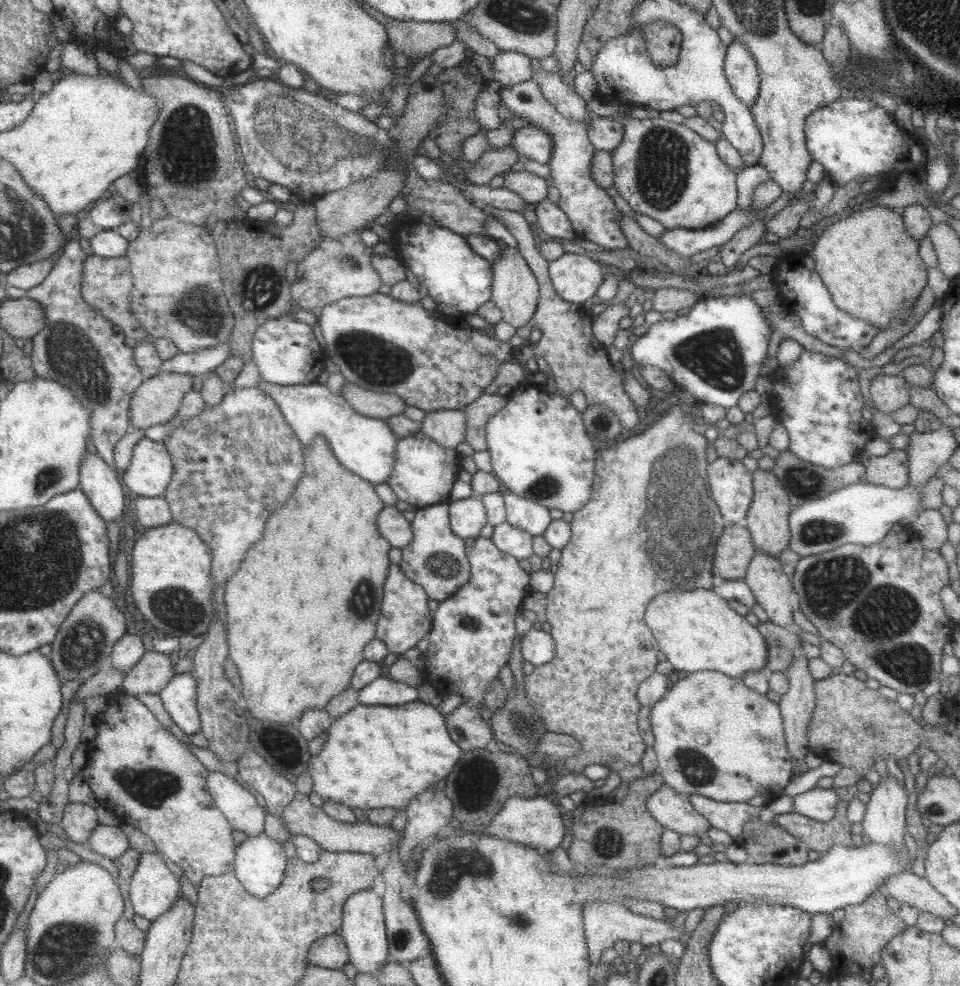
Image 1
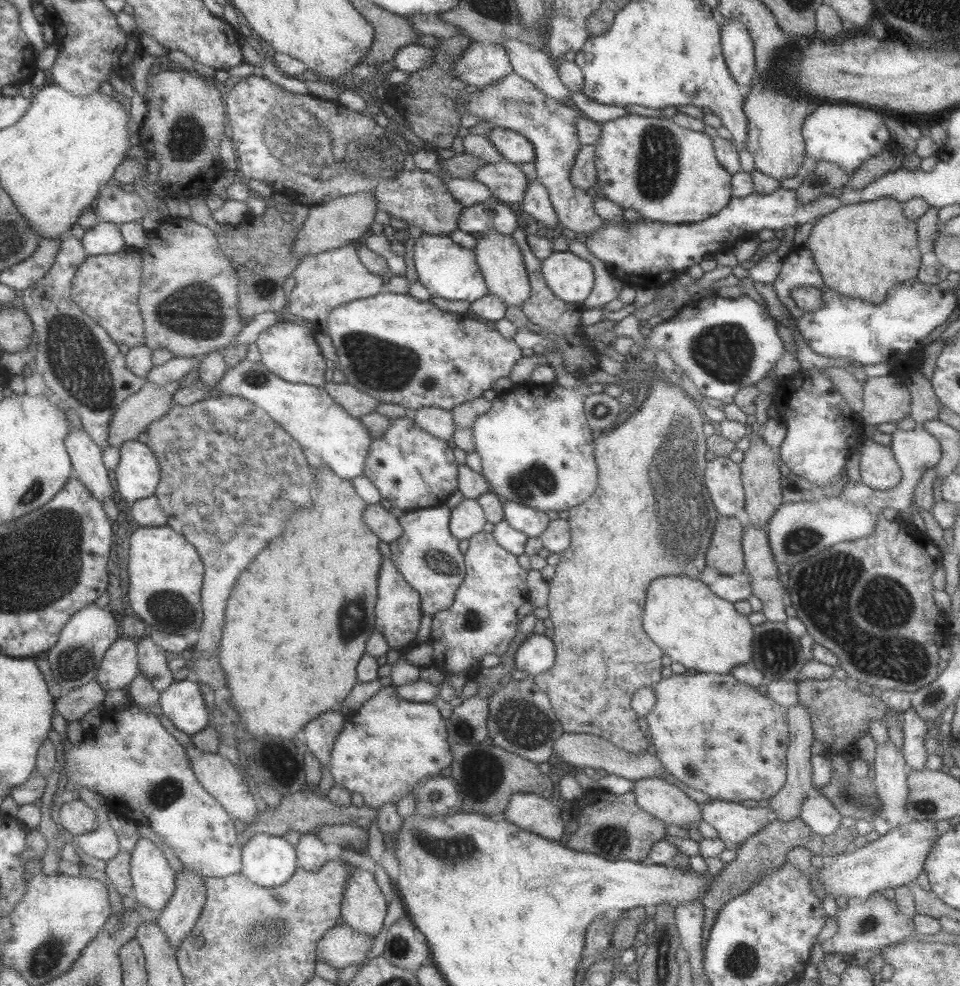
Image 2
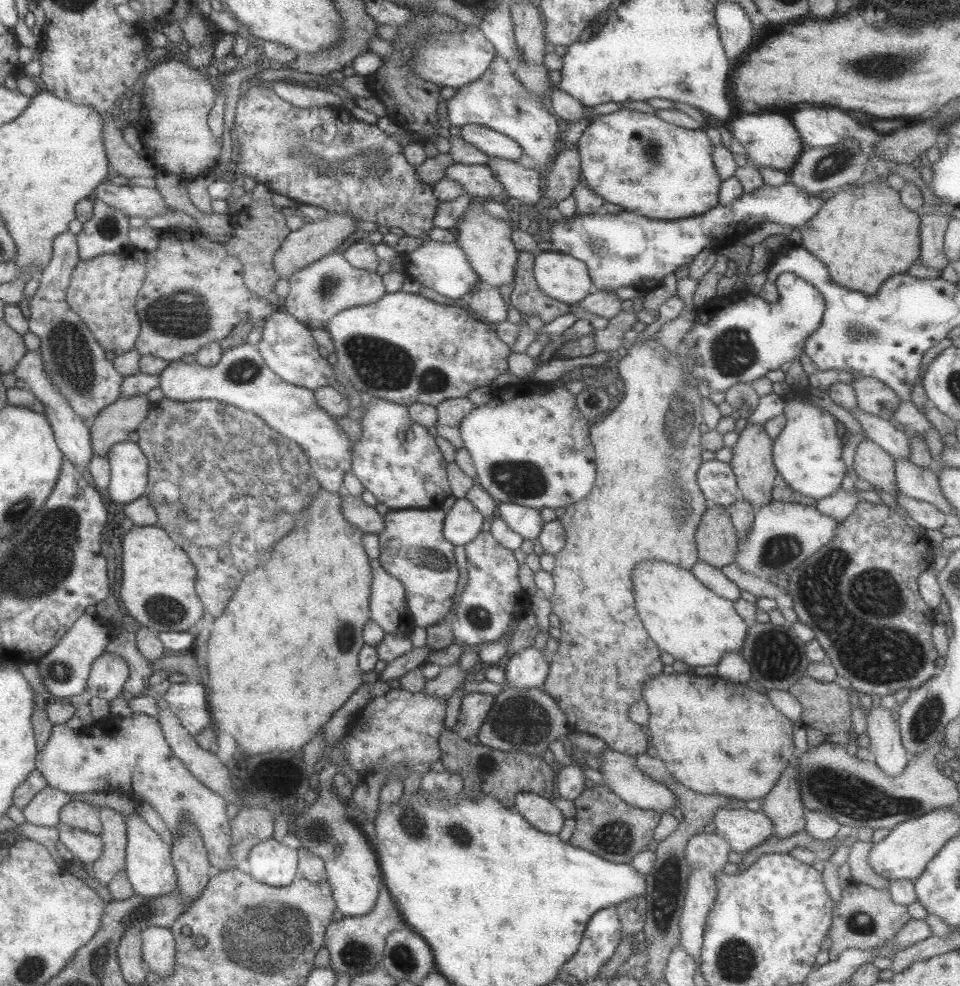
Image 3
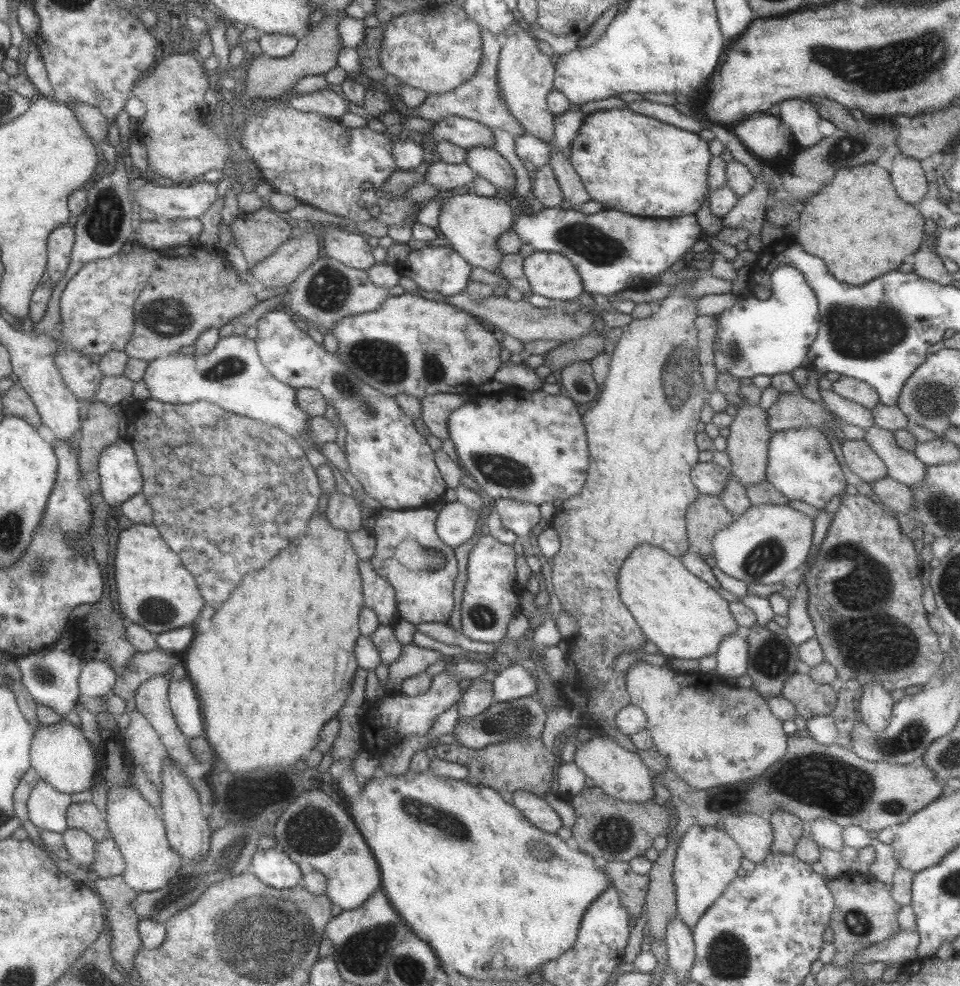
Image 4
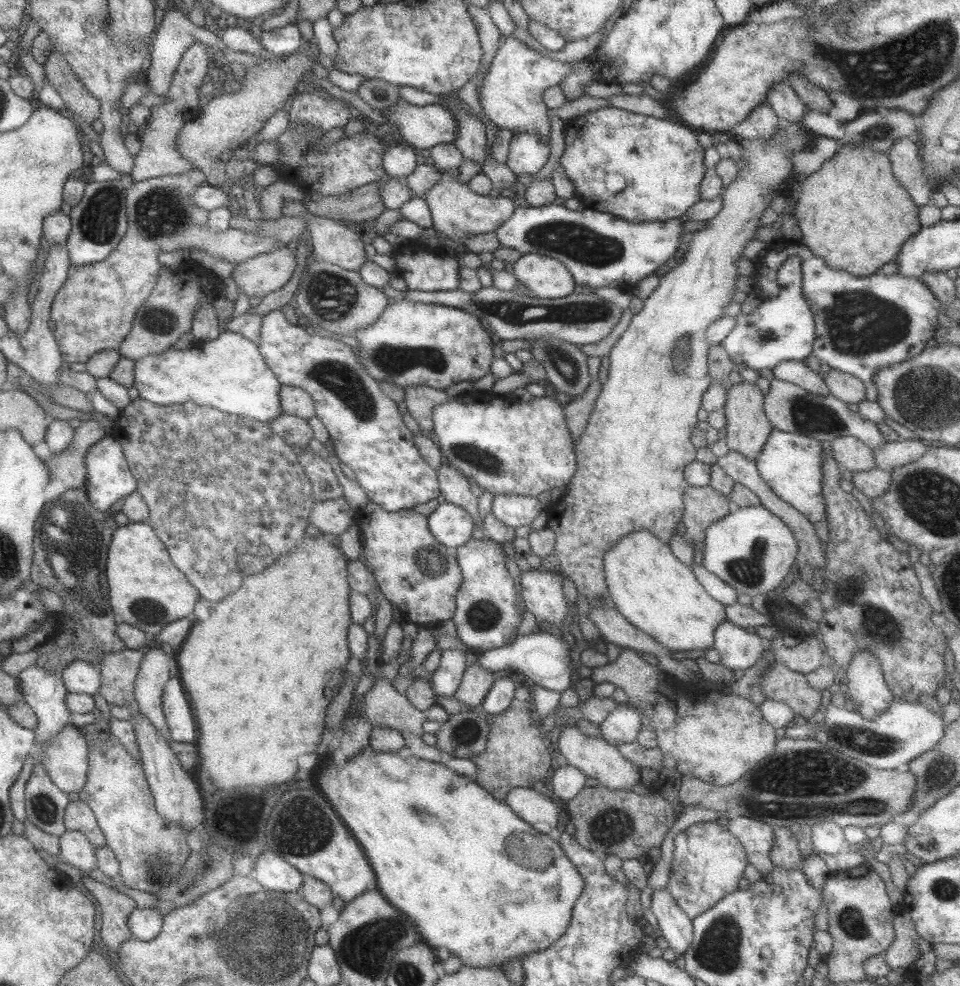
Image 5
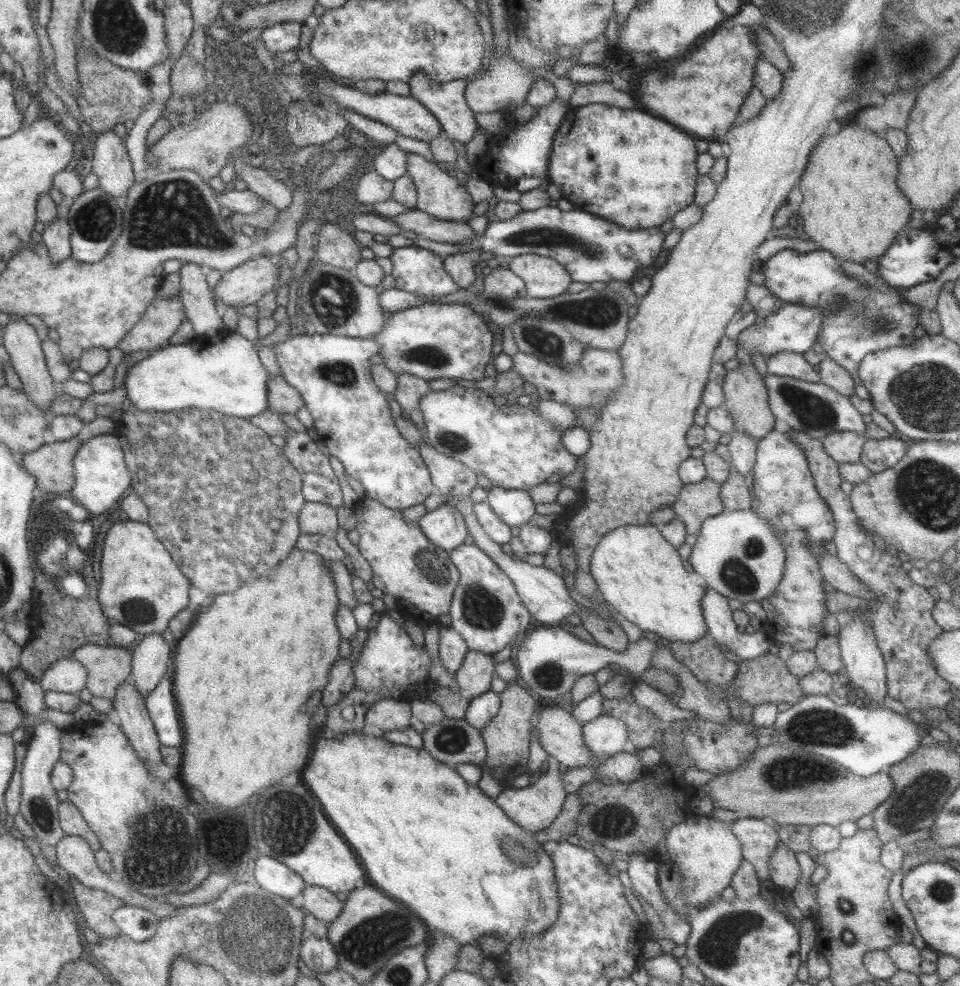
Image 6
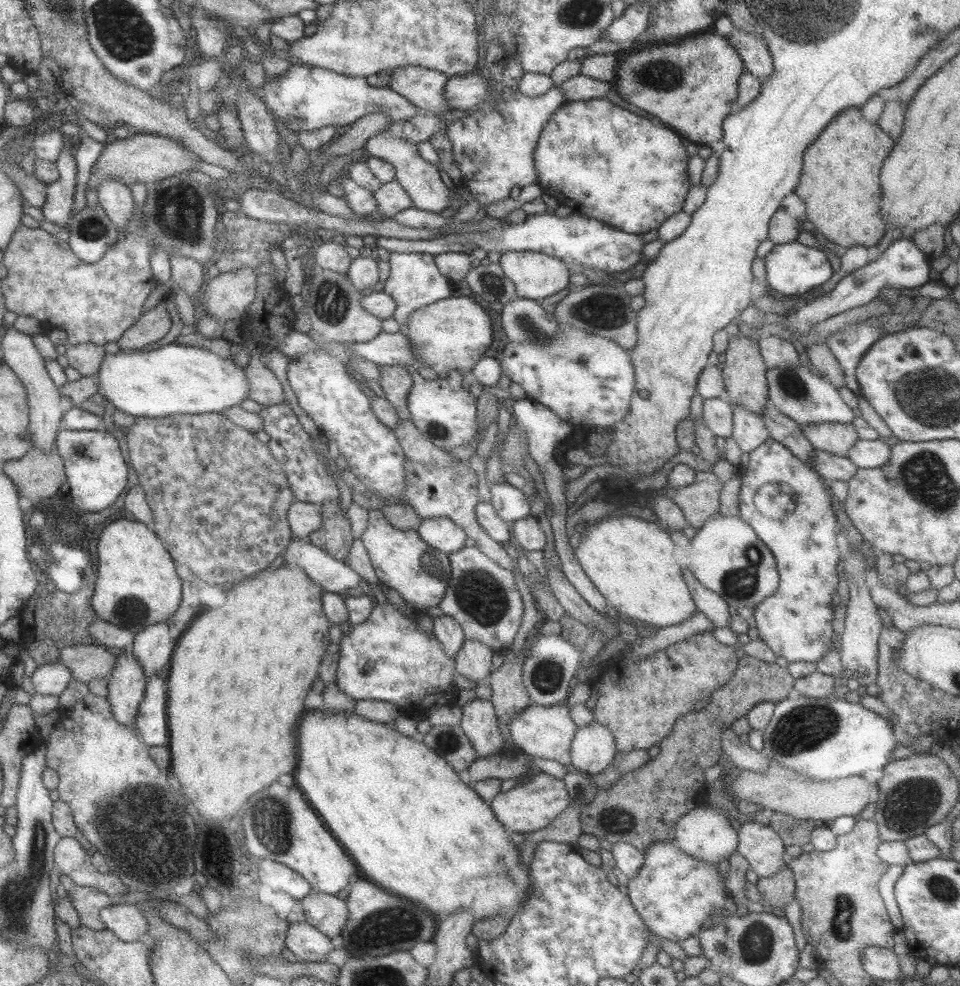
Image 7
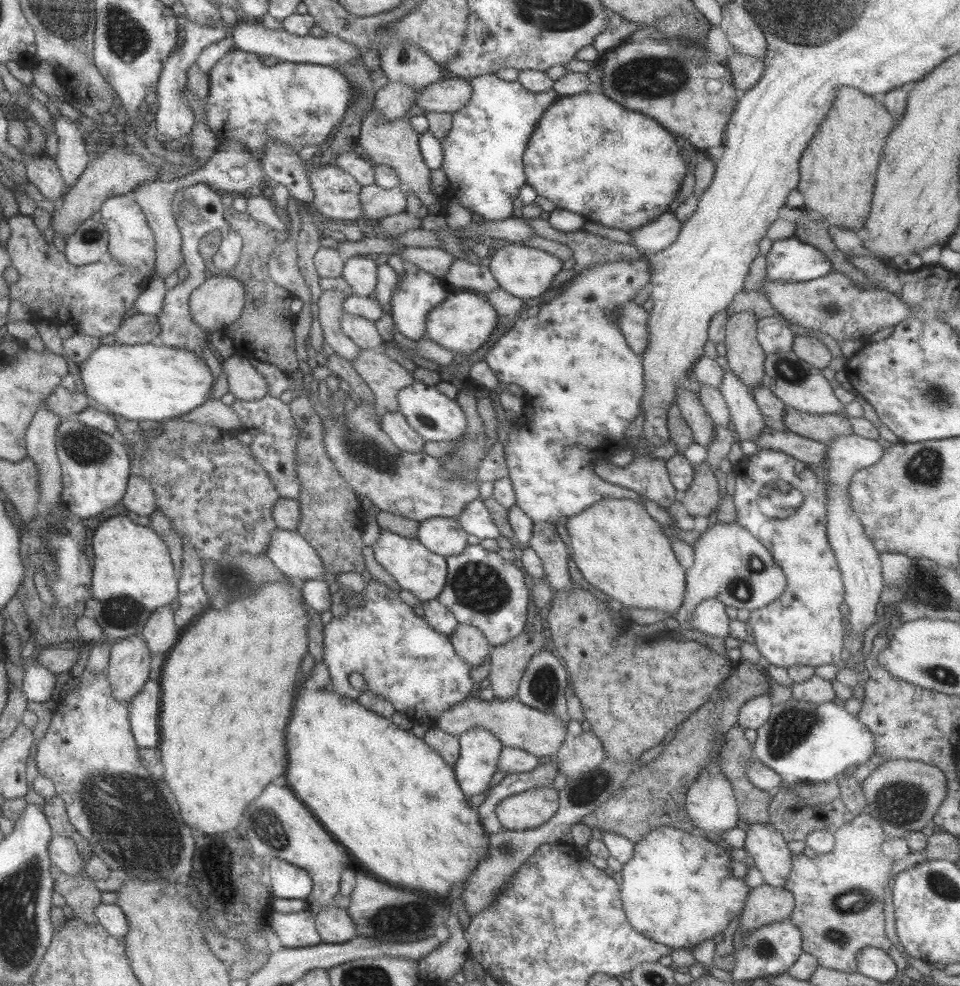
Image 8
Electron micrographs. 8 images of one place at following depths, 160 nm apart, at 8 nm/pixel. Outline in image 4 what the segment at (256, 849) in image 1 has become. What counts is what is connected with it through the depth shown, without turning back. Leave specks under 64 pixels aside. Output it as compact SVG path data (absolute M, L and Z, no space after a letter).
M278 848L257 849L250 871L264 884L277 889L289 889L303 881L304 866L294 862Z

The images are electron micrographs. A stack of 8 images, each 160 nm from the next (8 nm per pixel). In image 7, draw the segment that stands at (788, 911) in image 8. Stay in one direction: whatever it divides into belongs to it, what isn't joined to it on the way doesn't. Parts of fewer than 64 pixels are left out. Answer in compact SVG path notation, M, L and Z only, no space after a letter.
M785 861L785 867L782 868L782 871L774 876L767 878L761 878L756 883L756 886L759 888L761 894L764 896L761 900L761 904L766 908L782 908L792 902L795 898L795 879L794 873L790 871L790 868L787 867L787 861Z

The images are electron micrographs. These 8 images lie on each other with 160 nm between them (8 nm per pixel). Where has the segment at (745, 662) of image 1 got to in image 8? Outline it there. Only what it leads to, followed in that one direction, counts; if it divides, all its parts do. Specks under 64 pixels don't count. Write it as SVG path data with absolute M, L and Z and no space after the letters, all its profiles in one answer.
M604 499L580 514L567 517L565 527L578 572L608 598L617 600L623 607L656 609L671 616L682 608L687 588L685 568L678 562L670 539L662 531L662 524L652 518L641 502L632 499Z

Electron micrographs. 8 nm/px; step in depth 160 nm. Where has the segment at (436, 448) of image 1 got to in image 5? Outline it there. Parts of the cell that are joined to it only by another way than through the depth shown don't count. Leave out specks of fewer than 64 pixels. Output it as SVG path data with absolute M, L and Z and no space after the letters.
M276 309L263 316L259 349L266 364L273 370L282 385L303 388L314 401L315 416L329 432L329 439L335 454L356 474L359 485L366 491L368 500L379 504L387 511L396 512L424 504L441 495L437 471L432 468L414 444L412 431L404 425L397 402L389 398L380 388L379 382L370 376L360 362L355 347L325 337L319 332L308 334L306 329L290 323L282 309Z

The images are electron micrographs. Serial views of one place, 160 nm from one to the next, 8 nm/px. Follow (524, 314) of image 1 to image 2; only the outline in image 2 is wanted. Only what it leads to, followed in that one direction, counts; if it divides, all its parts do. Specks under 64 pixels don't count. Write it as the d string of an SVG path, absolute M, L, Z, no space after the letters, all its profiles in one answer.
M496 231L481 233L473 252L476 254L478 267L481 268L490 294L495 294L507 306L521 306L525 303L530 296L531 286L522 252L512 235Z

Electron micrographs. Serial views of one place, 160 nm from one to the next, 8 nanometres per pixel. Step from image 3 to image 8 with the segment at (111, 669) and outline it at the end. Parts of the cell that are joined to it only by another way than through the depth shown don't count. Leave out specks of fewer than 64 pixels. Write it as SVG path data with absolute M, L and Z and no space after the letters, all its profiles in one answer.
M26 666L21 688L27 700L44 702L49 698L54 699L55 686L56 674L46 670L44 666Z

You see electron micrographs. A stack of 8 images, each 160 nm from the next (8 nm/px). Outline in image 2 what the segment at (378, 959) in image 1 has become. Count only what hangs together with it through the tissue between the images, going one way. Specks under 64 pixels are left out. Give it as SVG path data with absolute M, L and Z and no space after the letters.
M352 848L342 849L344 850L342 857L354 863L354 866L351 868L350 880L345 884L341 900L341 916L346 924L355 931L372 937L374 942L376 935L382 930L389 904L374 874L356 865L362 851L358 852Z

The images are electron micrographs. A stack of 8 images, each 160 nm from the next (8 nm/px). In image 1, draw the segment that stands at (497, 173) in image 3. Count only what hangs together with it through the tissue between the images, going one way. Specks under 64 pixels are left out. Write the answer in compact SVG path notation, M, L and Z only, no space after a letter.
M550 198L536 203L535 212L538 227L551 238L563 238L569 241L578 238L568 215Z

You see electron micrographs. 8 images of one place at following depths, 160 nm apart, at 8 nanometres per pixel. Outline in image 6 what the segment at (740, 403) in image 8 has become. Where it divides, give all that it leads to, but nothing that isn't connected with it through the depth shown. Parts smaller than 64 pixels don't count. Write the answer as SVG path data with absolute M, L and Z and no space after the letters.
M734 430L731 432L731 440L727 444L731 454L730 466L743 477L753 472L757 457L757 440L747 432Z

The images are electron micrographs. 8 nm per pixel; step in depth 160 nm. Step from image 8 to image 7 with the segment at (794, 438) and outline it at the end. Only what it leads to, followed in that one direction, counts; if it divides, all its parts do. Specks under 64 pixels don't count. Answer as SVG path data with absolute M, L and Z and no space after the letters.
M814 449L811 468L822 478L829 480L850 480L859 469L847 456L840 456L820 449Z

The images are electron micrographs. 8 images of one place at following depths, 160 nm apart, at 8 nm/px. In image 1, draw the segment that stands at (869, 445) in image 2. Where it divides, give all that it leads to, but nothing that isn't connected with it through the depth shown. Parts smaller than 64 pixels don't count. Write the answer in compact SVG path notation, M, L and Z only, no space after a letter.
M892 449L885 456L872 456L865 469L867 482L878 486L902 488L909 479L907 454L900 449Z

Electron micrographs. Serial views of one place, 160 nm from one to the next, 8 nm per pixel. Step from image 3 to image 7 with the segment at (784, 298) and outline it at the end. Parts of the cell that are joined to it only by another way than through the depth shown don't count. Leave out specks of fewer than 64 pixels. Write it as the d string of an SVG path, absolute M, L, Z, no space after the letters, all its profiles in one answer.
M902 237L895 242L892 242L882 256L878 256L877 260L868 263L866 266L852 271L851 273L842 275L842 278L835 284L831 291L826 291L824 294L810 300L805 305L797 307L794 314L784 313L788 318L785 319L784 331L780 333L795 343L796 336L792 330L801 332L802 334L810 333L810 329L822 320L826 320L831 316L840 314L845 310L852 309L857 306L867 305L871 300L875 300L882 288L916 288L920 287L934 275L934 270L929 264L930 260L921 252L912 238Z

